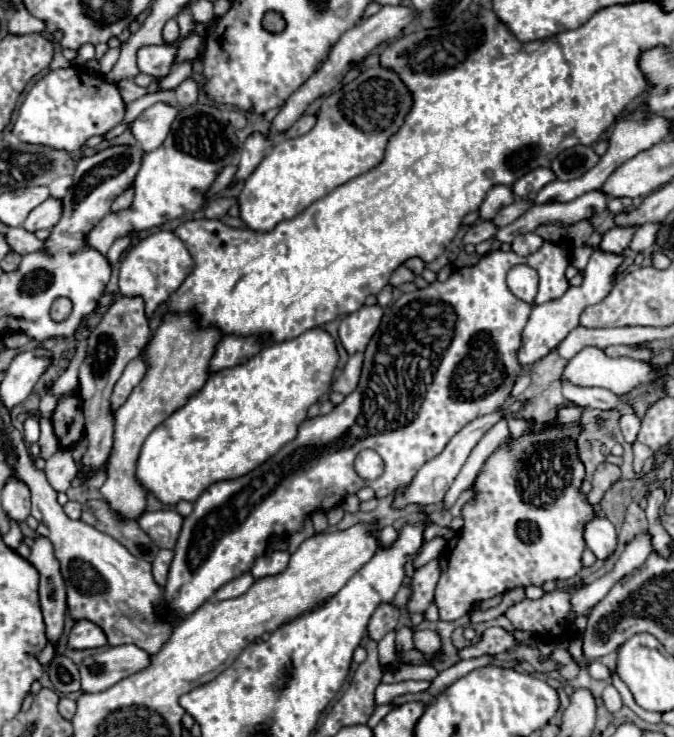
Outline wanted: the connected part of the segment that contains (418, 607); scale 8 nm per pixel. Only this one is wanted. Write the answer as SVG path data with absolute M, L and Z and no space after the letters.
M432 560L430 564L426 564L424 568L414 572L412 594L410 594L410 600L406 604L410 614L414 614L414 612L424 614L426 612L426 608L434 600L434 588L436 588L438 578L440 578L440 566L436 560Z

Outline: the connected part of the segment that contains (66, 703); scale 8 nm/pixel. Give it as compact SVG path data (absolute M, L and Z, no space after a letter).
M60 698L58 710L60 710L60 714L62 714L66 720L70 720L70 718L74 716L74 712L76 712L76 702L74 702L72 698Z

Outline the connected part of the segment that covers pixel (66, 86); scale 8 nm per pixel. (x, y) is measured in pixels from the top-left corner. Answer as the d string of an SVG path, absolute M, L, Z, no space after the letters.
M68 66L50 70L34 82L26 94L18 118L14 122L14 136L28 144L52 146L56 150L76 152L92 136L102 136L124 118L124 100L118 86L112 86L102 74L90 74L84 68Z

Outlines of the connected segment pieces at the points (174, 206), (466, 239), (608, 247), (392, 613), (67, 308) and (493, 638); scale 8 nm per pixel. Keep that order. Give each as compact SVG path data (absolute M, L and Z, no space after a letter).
M196 102L182 108L164 144L158 150L144 154L142 166L134 180L136 194L130 208L109 212L88 234L88 244L106 256L110 246L120 236L144 232L180 218L186 212L202 210L206 192L210 190L220 170L234 162L236 150L236 128L224 118L220 108L216 108L212 102Z
M482 220L482 222L468 228L468 232L462 236L462 242L476 246L476 244L480 244L484 240L490 240L494 234L496 234L496 226L492 222L488 222L488 220Z
M612 228L604 234L604 240L600 242L600 250L610 252L610 254L620 254L632 240L636 228Z
M392 604L378 606L368 622L368 636L374 642L380 642L390 630L396 630L398 618L400 618L400 610L396 606L392 606Z
M56 298L52 304L52 320L60 322L64 318L68 318L72 312L72 302L68 298Z
M486 628L480 636L480 640L476 644L470 644L462 650L458 650L460 658L476 658L482 654L500 654L500 652L508 652L516 648L516 638L512 632L504 630L504 628Z

